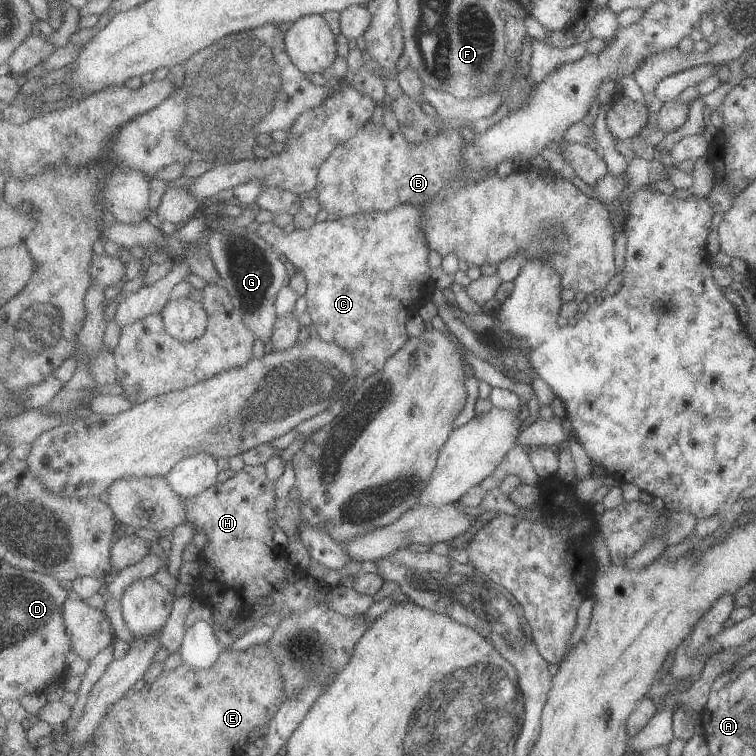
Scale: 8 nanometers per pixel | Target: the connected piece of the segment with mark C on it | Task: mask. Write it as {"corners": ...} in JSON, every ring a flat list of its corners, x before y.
{"corners":[[402,205,390,212,369,212,315,223,307,230,295,228,290,234,285,234,283,228,272,223,258,227,258,232,271,242,273,248,305,276,308,283,307,312,312,318,312,326,324,342,336,343,353,352,353,374,359,382,382,372,388,361,407,345,411,338,408,322,418,315,423,301,429,300,437,288,431,278,432,268,429,268,430,248,426,232,422,230,423,213,418,205]]}

